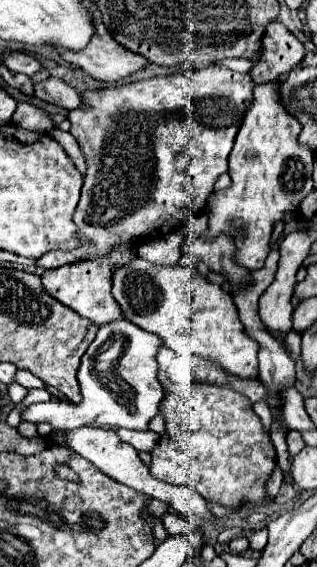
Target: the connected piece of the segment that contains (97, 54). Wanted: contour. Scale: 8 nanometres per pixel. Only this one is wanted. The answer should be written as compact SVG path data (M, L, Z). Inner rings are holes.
M99 18L93 20L93 36L87 48L79 52L61 50L61 54L69 64L83 68L103 82L117 82L147 64L143 56L135 56L127 48L121 48Z

